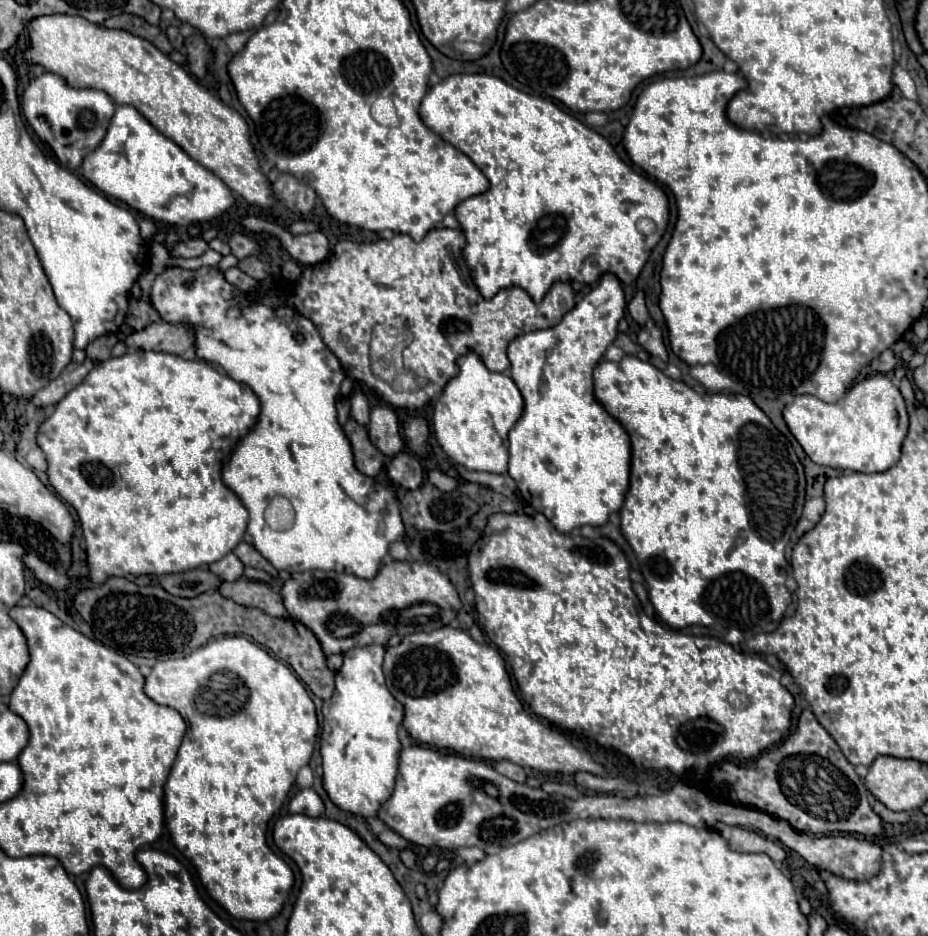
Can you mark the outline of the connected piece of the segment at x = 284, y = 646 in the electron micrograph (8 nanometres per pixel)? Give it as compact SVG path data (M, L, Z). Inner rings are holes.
M108 578L100 586L78 592L74 608L92 626L96 640L122 654L160 658L194 650L218 634L246 634L258 644L268 646L282 662L288 662L322 700L328 700L334 692L334 672L326 666L326 656L316 636L304 624L292 618L272 618L258 608L240 606L218 592L184 600L166 594L158 586L136 586L126 578Z

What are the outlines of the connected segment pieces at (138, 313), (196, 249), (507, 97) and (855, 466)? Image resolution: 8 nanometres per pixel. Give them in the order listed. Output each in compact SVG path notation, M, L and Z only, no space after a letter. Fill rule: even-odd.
M132 300L128 306L128 314L126 314L126 324L132 326L134 330L142 330L154 322L162 320L160 314L146 302L142 300Z
M190 238L186 242L176 244L170 252L172 256L182 256L182 258L194 258L194 256L202 256L208 250L208 242L204 242L202 238Z
M454 74L454 76L444 78L440 84L432 86L428 90L428 94L424 96L424 100L420 104L420 118L424 120L424 124L428 128L432 128L436 134L440 134L446 142L450 142L454 148L464 152L484 172L484 176L490 180L490 190L486 190L484 194L478 194L478 196L472 196L472 198L464 200L456 208L456 218L462 224L462 230L464 230L464 236L466 236L464 258L466 258L468 268L472 270L472 278L474 278L480 294L486 300L494 298L494 294L498 290L502 290L502 288L520 286L532 296L534 302L540 302L546 296L546 292L550 290L550 286L554 282L558 282L558 280L594 284L606 272L614 274L620 282L630 284L642 272L652 248L658 244L658 240L662 238L662 234L664 234L664 230L668 226L670 208L668 208L666 192L656 182L648 180L646 176L634 172L628 164L624 164L606 138L602 138L592 128L584 126L580 120L576 120L568 112L560 110L560 106L556 102L548 100L548 98L524 94L524 92L512 88L510 84L506 84L504 80L500 80L496 76L488 76L488 74Z
M884 374L864 378L862 382L854 384L844 398L832 404L826 404L816 396L796 396L796 400L784 408L784 420L812 462L854 472L884 472L892 468L900 458L900 448L908 432L908 414L904 398L900 390L892 384L892 380Z

